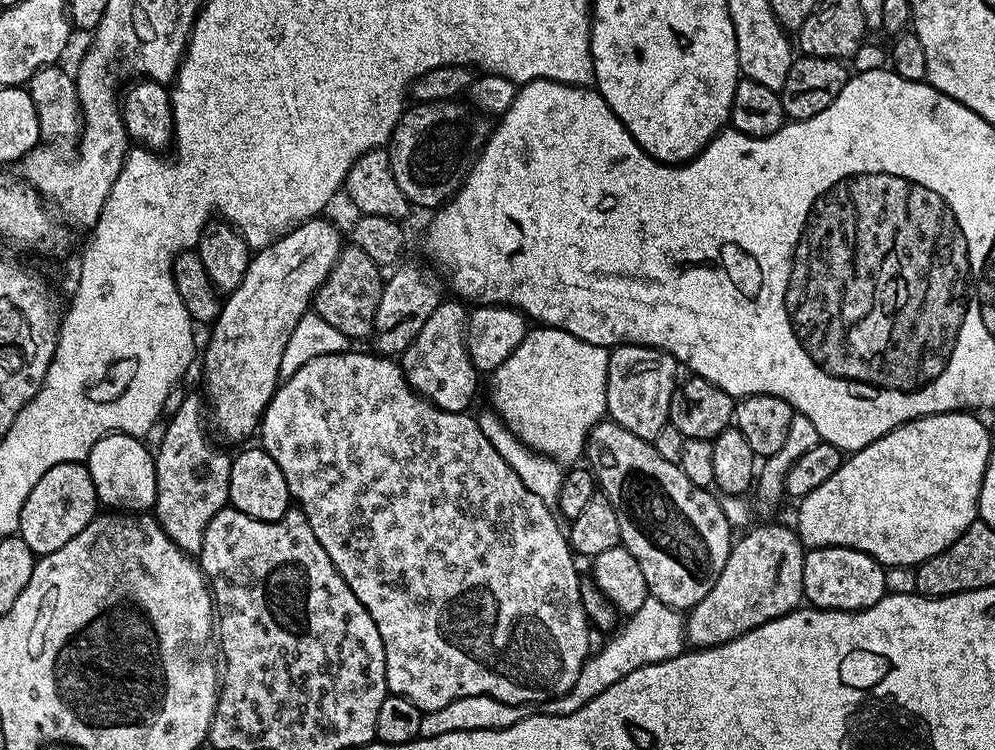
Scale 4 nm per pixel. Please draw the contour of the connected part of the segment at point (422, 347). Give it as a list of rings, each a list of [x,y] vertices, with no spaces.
[[[441,299],[438,307],[426,318],[426,326],[418,330],[418,338],[410,342],[402,354],[402,367],[408,385],[423,400],[447,412],[468,412],[476,396],[478,373],[468,357],[466,325],[469,313],[459,299]]]

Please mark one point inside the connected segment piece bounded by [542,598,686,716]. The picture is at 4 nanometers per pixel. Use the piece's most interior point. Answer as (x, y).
(655, 632)

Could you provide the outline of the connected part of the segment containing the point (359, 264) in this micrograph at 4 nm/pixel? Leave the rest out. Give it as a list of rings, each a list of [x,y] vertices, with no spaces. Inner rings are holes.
[[[349,243],[347,246],[341,247],[339,260],[336,261],[320,288],[316,290],[314,297],[315,315],[319,316],[323,323],[334,326],[334,330],[341,332],[342,335],[353,341],[360,340],[363,336],[371,337],[374,332],[378,302],[382,298],[382,290],[385,285],[382,276],[380,280],[380,272],[382,272],[381,265],[375,264],[357,244]]]

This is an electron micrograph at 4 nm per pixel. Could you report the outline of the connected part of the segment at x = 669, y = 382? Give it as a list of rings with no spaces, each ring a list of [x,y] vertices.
[[[621,344],[608,354],[608,381],[606,398],[608,399],[607,415],[616,421],[618,426],[638,434],[638,438],[655,441],[658,430],[666,426],[672,391],[678,387],[675,380],[678,361],[668,352],[657,348],[647,348],[641,344]]]

